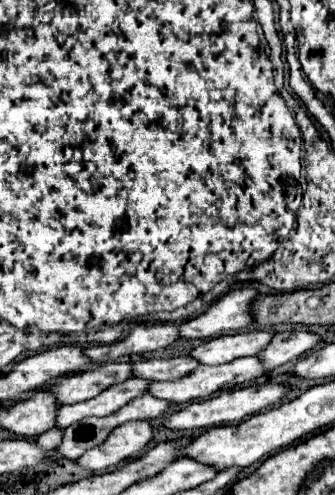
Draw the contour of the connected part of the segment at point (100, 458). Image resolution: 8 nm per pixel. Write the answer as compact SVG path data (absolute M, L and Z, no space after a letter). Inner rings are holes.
M150 422L120 424L110 432L104 444L90 448L80 458L76 458L76 464L88 472L108 470L110 466L118 466L124 460L140 456L140 452L144 452L152 440L152 434L154 428Z

